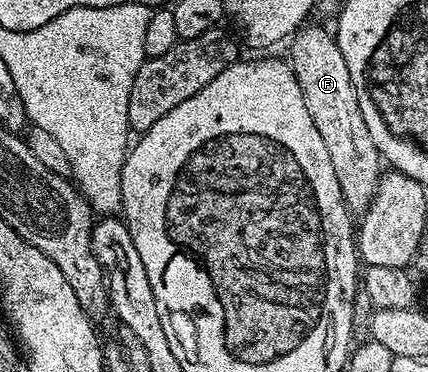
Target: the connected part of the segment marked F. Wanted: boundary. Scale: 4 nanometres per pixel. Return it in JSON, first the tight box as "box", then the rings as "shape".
{"box":[288,24,383,214],"shape":[[[312,24],[302,27],[288,45],[289,52],[293,55],[291,67],[299,82],[299,90],[303,90],[307,114],[311,114],[315,130],[319,130],[323,146],[327,146],[327,155],[331,157],[335,178],[339,178],[345,205],[350,213],[363,214],[377,193],[377,184],[383,175],[383,161],[375,142],[371,142],[367,122],[363,122],[363,110],[359,110],[359,98],[355,94],[343,50],[339,50],[337,45],[336,35],[330,29],[328,32],[327,29]]]}

